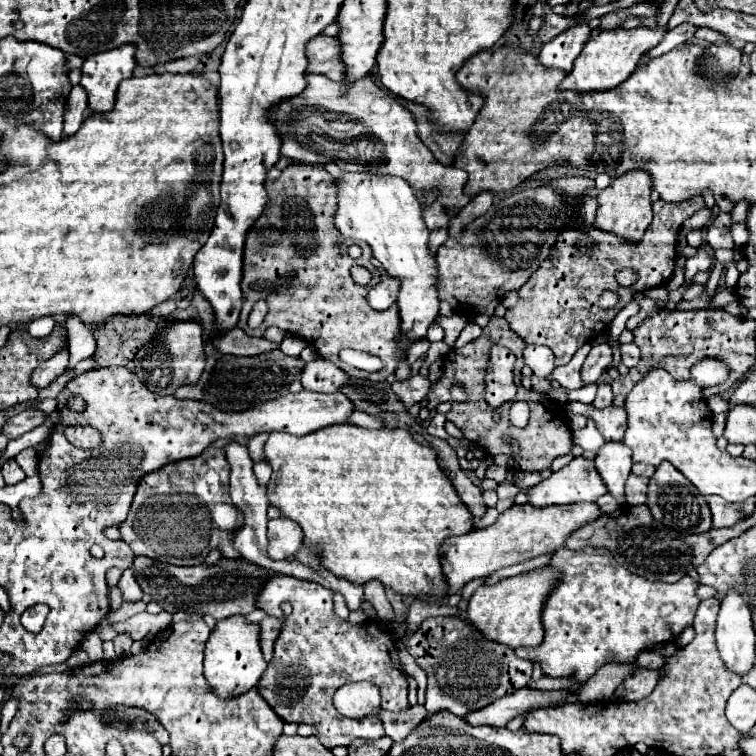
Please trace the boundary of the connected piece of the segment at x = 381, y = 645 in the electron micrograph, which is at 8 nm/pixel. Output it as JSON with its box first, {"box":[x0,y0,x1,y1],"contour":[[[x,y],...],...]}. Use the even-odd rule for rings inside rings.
{"box":[257,577,409,749],"contour":[[[273,577],[273,581],[265,585],[265,593],[261,593],[261,601],[257,601],[257,605],[269,615],[283,619],[281,635],[275,641],[275,657],[259,681],[259,693],[281,719],[313,725],[319,741],[327,749],[333,749],[337,745],[347,747],[355,737],[379,739],[385,735],[379,715],[369,715],[359,721],[339,715],[333,707],[333,693],[339,685],[369,681],[381,689],[383,709],[409,709],[405,673],[401,671],[395,641],[385,627],[373,621],[365,621],[361,627],[337,619],[333,613],[333,593],[319,583],[297,577]],[[283,601],[293,603],[291,615],[283,615]]]}

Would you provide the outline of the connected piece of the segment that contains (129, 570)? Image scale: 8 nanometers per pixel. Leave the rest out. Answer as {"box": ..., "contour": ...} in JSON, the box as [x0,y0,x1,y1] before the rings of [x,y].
{"box":[117,567,143,601],"contour":[[[125,567],[125,569],[123,569],[123,575],[121,575],[117,587],[121,589],[125,601],[139,601],[139,599],[143,597],[143,591],[141,591],[141,587],[137,585],[133,567]]]}

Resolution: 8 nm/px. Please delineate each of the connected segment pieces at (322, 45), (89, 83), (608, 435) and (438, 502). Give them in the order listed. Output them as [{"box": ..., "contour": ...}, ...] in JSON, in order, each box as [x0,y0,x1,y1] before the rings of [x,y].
[{"box":[307,33,347,81],"contour":[[[325,33],[315,35],[307,47],[307,73],[327,75],[331,81],[345,81],[347,69],[341,61],[341,41]]]},{"box":[81,45,137,111],"contour":[[[121,45],[111,51],[89,55],[81,67],[81,85],[87,91],[93,111],[109,111],[115,105],[115,93],[123,79],[133,75],[137,47]]]},{"box":[567,403,625,441],"contour":[[[567,403],[569,413],[579,413],[595,421],[599,433],[605,437],[605,441],[621,441],[625,433],[625,409],[623,407],[609,407],[609,409],[595,409],[593,405],[587,403]]]},{"box":[265,423,473,597],"contour":[[[341,423],[341,425],[331,425],[325,429],[319,429],[315,433],[309,433],[305,437],[293,437],[289,433],[269,433],[269,439],[265,443],[265,461],[273,467],[273,477],[271,483],[267,485],[267,499],[271,507],[277,507],[287,519],[295,521],[303,529],[303,547],[321,547],[321,567],[331,571],[337,577],[349,579],[353,583],[367,583],[369,579],[379,579],[383,585],[393,587],[397,593],[405,597],[413,597],[413,593],[441,593],[441,565],[439,565],[439,545],[445,537],[451,535],[461,535],[469,533],[473,527],[473,517],[465,503],[457,497],[451,481],[445,477],[445,473],[437,465],[437,453],[413,439],[413,435],[405,429],[361,429],[351,423]]]}]

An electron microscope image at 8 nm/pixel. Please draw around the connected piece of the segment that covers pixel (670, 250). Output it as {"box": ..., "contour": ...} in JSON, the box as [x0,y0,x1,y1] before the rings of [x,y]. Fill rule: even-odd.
{"box":[505,197,705,365],"contour":[[[699,197],[681,203],[653,201],[655,217],[645,231],[645,239],[639,243],[597,229],[595,225],[585,225],[581,219],[575,219],[573,225],[567,223],[557,231],[557,241],[549,257],[519,289],[519,303],[507,309],[505,319],[509,321],[509,327],[517,331],[523,341],[549,347],[555,353],[555,365],[569,363],[581,345],[609,329],[615,315],[633,301],[635,291],[647,291],[669,281],[677,259],[679,229],[699,209],[705,209],[705,201]],[[623,269],[637,271],[639,279],[635,285],[621,287],[617,283],[615,275]],[[605,289],[613,289],[621,295],[619,305],[607,311],[597,305],[597,299]]]}

